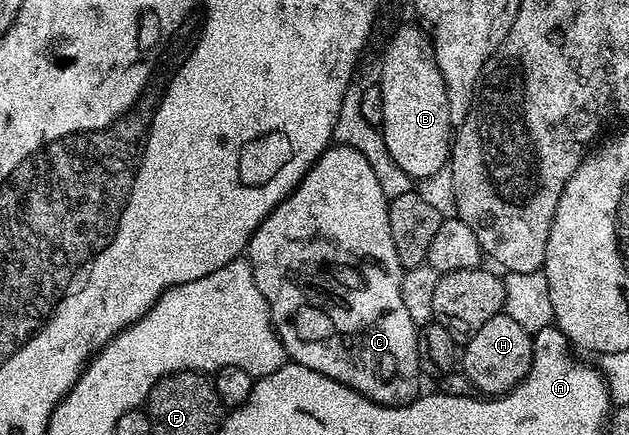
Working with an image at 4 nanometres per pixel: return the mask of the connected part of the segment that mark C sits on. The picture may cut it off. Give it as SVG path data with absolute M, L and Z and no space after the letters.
M332 144L327 151L309 168L309 172L297 184L297 188L253 232L251 242L247 245L245 257L251 264L253 280L257 280L257 288L261 288L261 296L269 304L271 322L275 326L275 333L278 334L281 344L287 350L288 359L298 362L305 368L313 368L341 384L351 386L361 396L365 396L371 402L376 402L382 406L408 406L420 397L418 356L418 336L419 330L409 320L409 311L405 309L405 304L401 300L401 280L403 279L403 265L399 263L397 248L393 248L393 236L389 232L389 208L387 207L388 196L381 190L377 175L370 167L369 161L361 152L355 151L349 146Z

